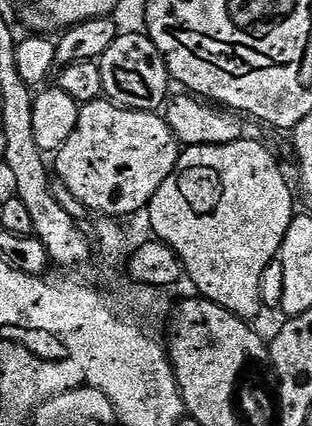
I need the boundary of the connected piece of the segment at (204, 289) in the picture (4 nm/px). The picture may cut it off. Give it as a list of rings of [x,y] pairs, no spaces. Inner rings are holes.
[[[251,137],[230,145],[184,147],[175,169],[166,181],[162,181],[147,209],[153,236],[170,245],[180,259],[186,279],[200,290],[197,292],[222,305],[222,309],[234,313],[239,319],[255,320],[255,315],[262,311],[262,273],[266,273],[266,265],[279,256],[282,237],[286,237],[286,229],[290,229],[294,214],[292,187],[271,149]]]

